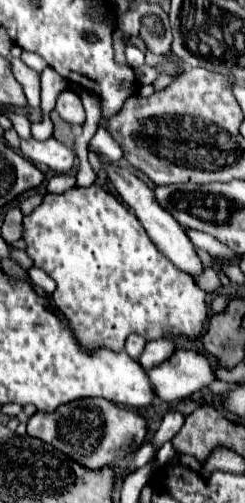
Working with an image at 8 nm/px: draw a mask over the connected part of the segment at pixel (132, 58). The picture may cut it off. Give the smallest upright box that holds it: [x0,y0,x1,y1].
[125,43,145,67]

